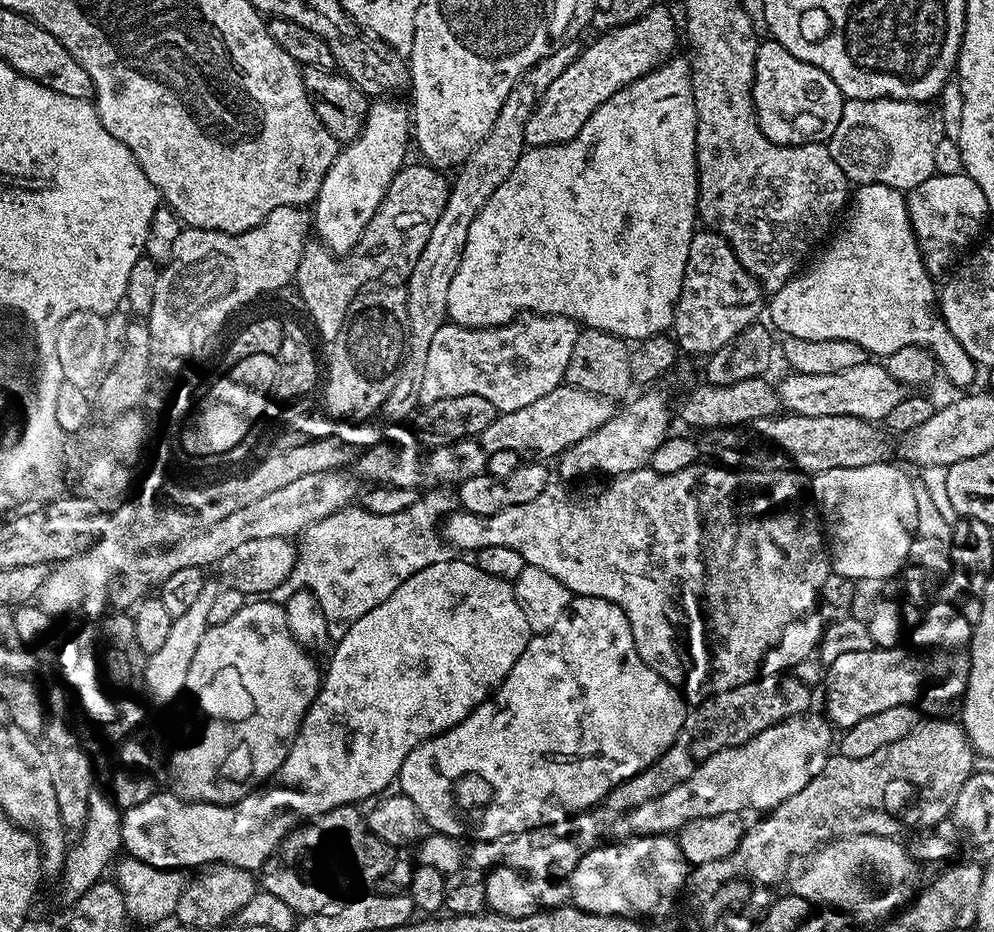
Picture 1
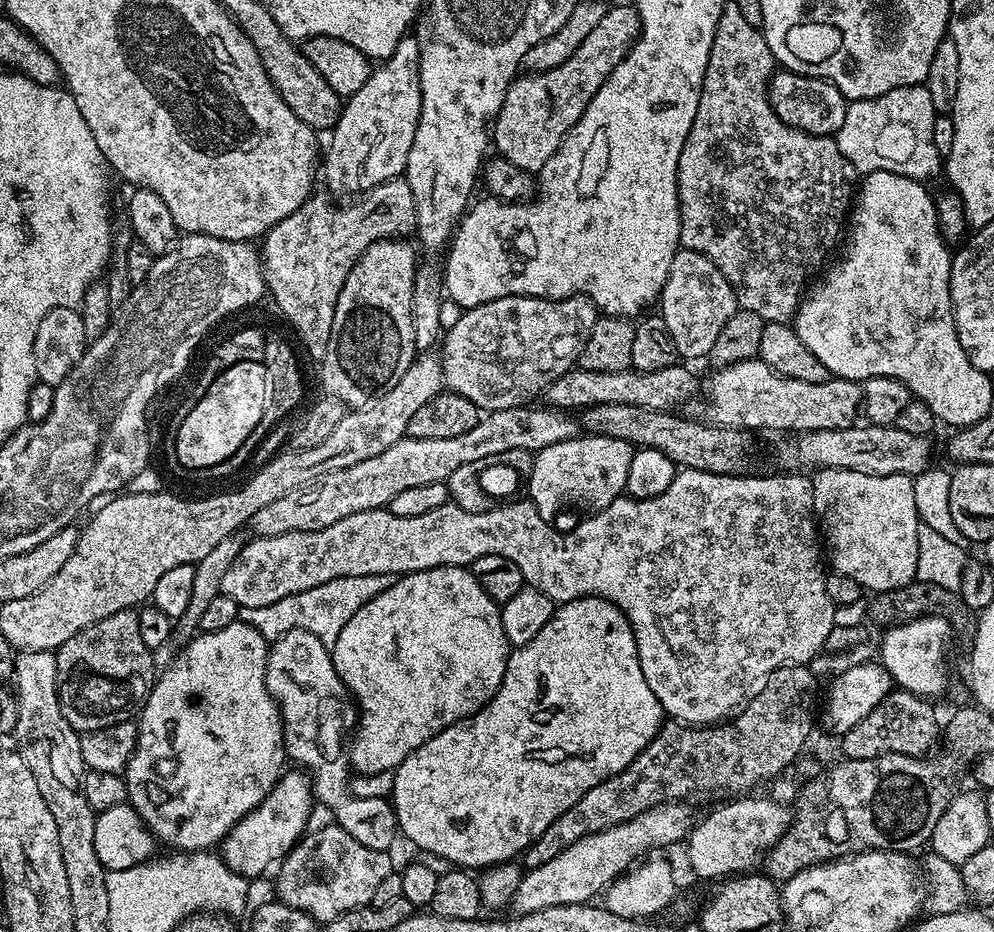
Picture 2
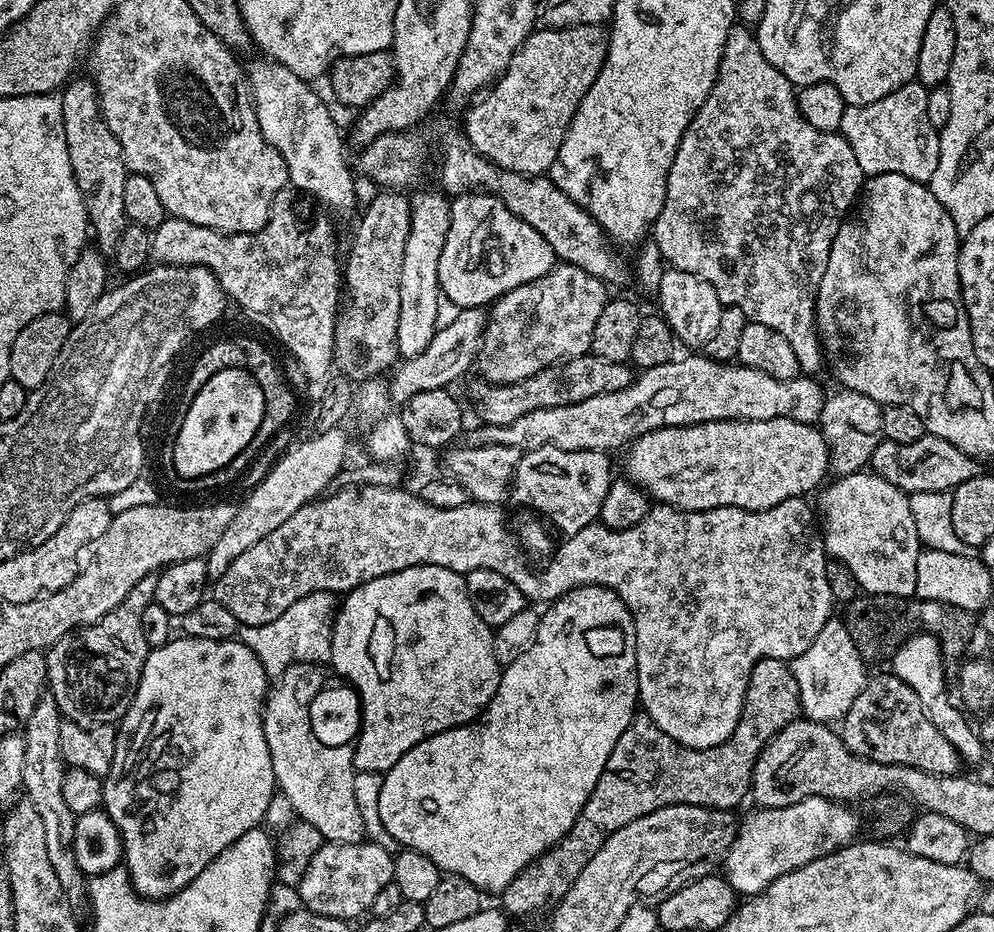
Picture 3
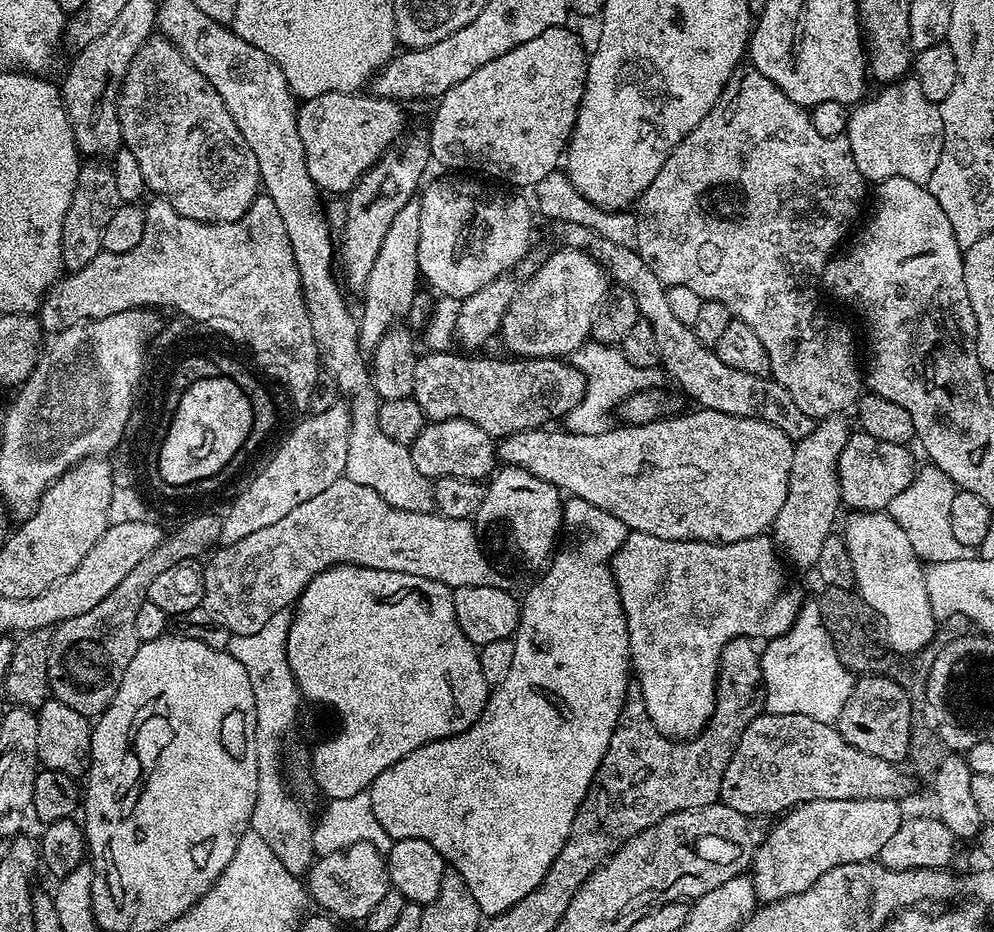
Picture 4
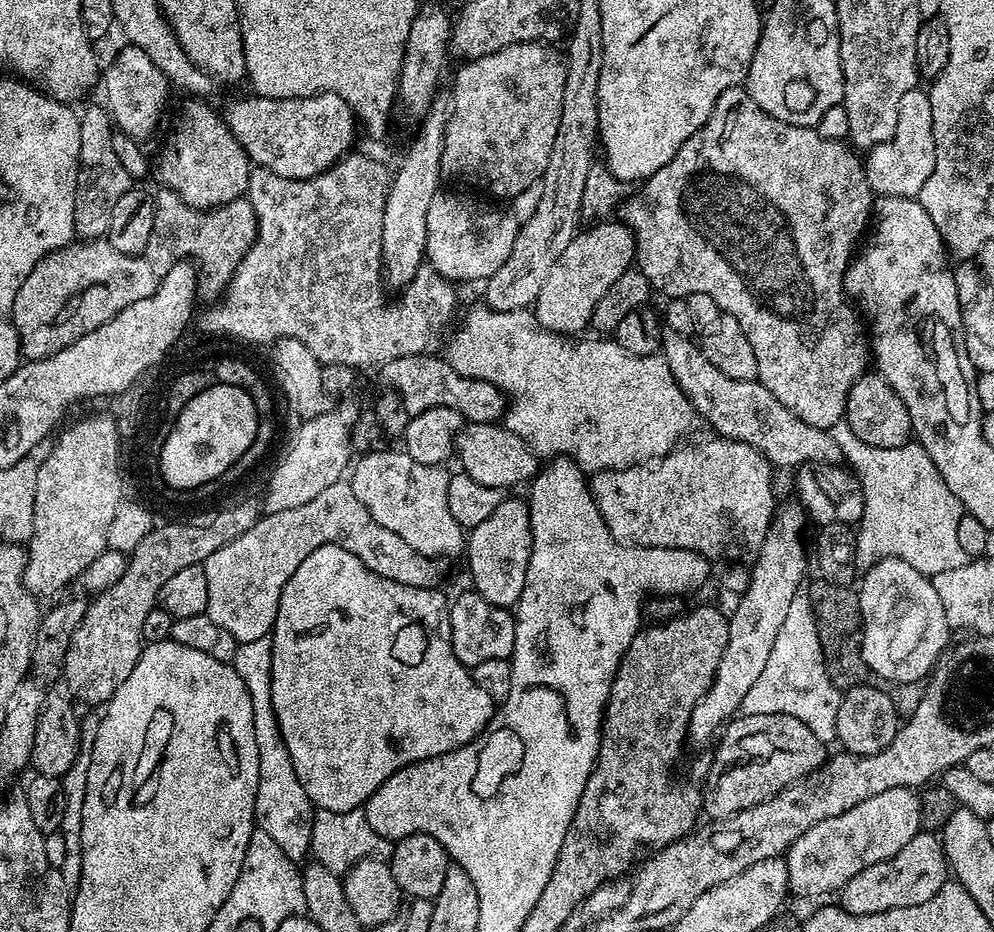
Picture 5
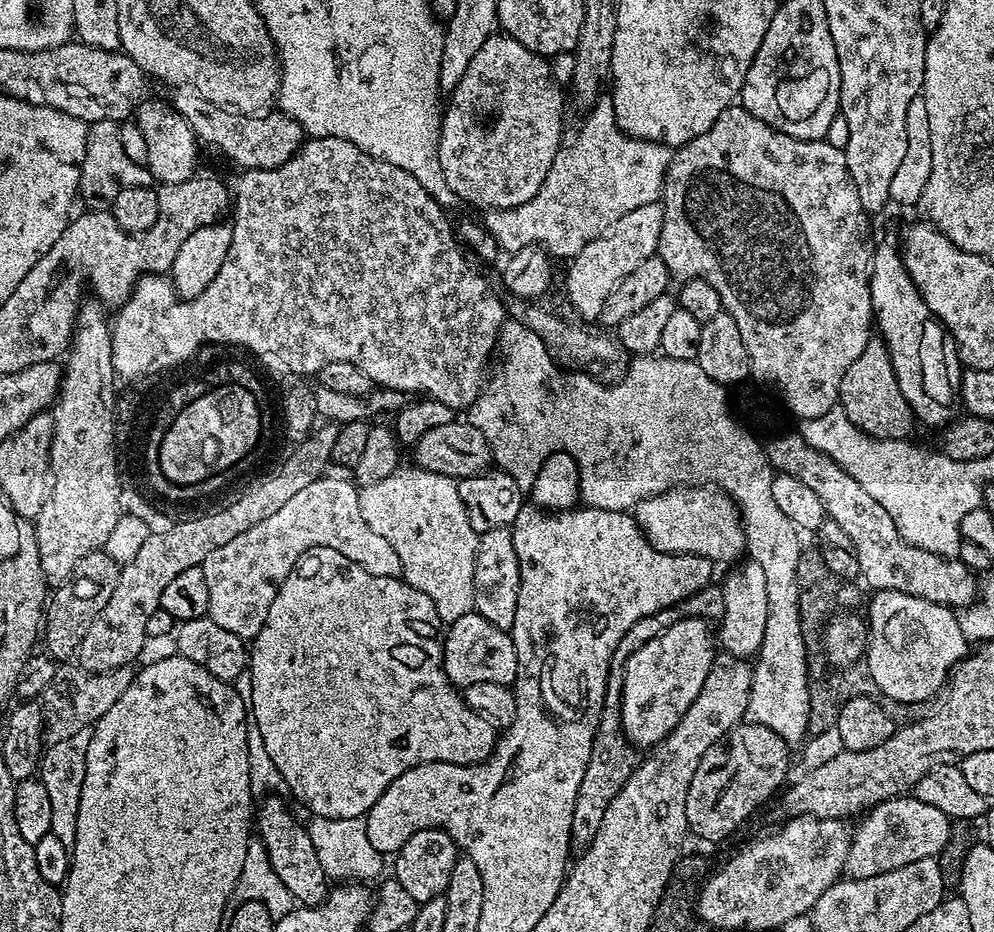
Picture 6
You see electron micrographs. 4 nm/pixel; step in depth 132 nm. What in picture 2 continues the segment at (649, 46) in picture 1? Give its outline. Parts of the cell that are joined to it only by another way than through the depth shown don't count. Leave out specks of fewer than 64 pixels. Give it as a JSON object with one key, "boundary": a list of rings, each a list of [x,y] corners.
{"boundary":[[[612,4],[602,14],[602,19],[595,24],[594,30],[582,41],[582,46],[566,58],[560,66],[548,68],[539,74],[524,74],[513,80],[508,87],[506,98],[498,110],[495,120],[490,125],[490,140],[495,151],[504,159],[514,162],[523,172],[539,173],[542,166],[546,166],[548,159],[557,152],[566,138],[566,134],[582,118],[586,106],[590,106],[590,98],[598,94],[602,82],[606,82],[608,75],[622,62],[624,55],[632,49],[632,43],[640,39],[640,16],[635,7],[628,4]]]}

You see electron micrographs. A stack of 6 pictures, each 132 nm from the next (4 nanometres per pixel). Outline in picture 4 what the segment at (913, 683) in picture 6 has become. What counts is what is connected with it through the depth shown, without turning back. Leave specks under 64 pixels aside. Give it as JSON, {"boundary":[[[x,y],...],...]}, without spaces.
{"boundary":[[[856,510],[844,524],[842,535],[846,550],[850,550],[850,562],[854,562],[855,591],[878,614],[888,616],[888,634],[896,648],[917,654],[937,635],[938,619],[931,610],[927,598],[925,565],[910,546],[906,530],[894,522],[887,511],[867,512]]]}

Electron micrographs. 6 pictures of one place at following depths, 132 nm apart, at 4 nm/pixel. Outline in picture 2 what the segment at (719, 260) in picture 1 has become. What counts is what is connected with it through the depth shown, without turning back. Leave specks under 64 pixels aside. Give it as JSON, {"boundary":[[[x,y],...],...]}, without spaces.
{"boundary":[[[681,247],[670,262],[670,274],[666,274],[666,286],[662,286],[658,301],[658,314],[670,330],[670,338],[674,338],[677,357],[685,361],[707,357],[714,338],[737,310],[736,295],[722,270],[701,252]]]}

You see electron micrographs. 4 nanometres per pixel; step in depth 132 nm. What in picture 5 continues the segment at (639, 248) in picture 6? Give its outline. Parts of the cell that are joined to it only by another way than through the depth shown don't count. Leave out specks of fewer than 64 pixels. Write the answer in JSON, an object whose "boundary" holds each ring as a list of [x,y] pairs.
{"boundary":[[[596,222],[593,223],[596,224],[593,228],[586,229],[587,227],[585,227],[583,230],[577,231],[570,246],[566,246],[566,250],[562,250],[562,258],[558,258],[558,262],[554,262],[554,270],[550,270],[550,275],[546,277],[546,283],[542,286],[542,291],[539,292],[534,305],[534,315],[541,329],[557,334],[583,333],[580,331],[584,327],[587,329],[592,323],[594,306],[598,306],[598,298],[602,298],[602,294],[606,294],[606,290],[610,286],[614,286],[614,282],[618,282],[618,278],[623,272],[627,272],[633,267],[636,258],[636,236],[632,229],[624,222],[620,222],[620,224],[604,223],[608,222]]]}

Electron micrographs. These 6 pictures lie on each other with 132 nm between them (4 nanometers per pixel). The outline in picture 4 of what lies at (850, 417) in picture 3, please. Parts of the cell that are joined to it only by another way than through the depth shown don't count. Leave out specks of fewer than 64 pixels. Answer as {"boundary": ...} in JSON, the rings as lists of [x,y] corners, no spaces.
{"boundary":[[[840,414],[823,417],[813,427],[810,435],[795,441],[792,450],[792,469],[788,475],[786,502],[782,502],[782,510],[778,510],[770,532],[775,545],[800,566],[815,567],[822,542],[833,535],[836,511],[842,508],[836,463],[850,435],[850,427],[848,428],[844,418]]]}

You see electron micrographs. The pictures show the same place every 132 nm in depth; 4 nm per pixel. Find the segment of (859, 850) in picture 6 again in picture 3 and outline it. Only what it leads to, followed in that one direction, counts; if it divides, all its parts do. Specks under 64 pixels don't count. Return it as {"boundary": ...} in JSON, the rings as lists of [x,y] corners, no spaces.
{"boundary":[[[821,796],[802,798],[802,802],[794,802],[790,806],[781,808],[757,807],[756,812],[739,821],[734,842],[730,846],[728,855],[724,857],[722,865],[724,879],[741,897],[751,898],[766,890],[766,886],[770,886],[770,882],[774,882],[782,874],[790,874],[790,870],[798,870],[806,866],[821,853],[835,852],[836,849],[853,843],[857,839],[856,831],[859,830],[860,824],[856,821],[855,814],[848,808],[851,807]]]}

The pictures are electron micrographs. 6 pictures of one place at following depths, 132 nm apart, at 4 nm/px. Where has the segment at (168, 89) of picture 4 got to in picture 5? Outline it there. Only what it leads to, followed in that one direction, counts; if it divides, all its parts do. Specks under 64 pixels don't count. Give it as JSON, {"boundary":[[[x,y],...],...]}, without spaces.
{"boundary":[[[208,102],[192,103],[196,104],[188,104],[181,110],[156,160],[154,156],[154,176],[156,172],[159,183],[178,194],[182,202],[207,210],[247,193],[250,161],[238,138],[230,134],[223,115],[204,104]]]}

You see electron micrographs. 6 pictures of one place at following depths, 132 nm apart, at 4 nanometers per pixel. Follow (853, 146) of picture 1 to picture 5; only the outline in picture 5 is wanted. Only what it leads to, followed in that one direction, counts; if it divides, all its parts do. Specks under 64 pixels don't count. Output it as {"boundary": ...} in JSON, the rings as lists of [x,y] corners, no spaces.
{"boundary":[[[923,87],[906,90],[902,102],[898,102],[898,126],[894,134],[878,146],[867,149],[863,157],[866,182],[876,196],[919,197],[926,178],[934,174],[934,114],[930,110],[930,98]]]}

